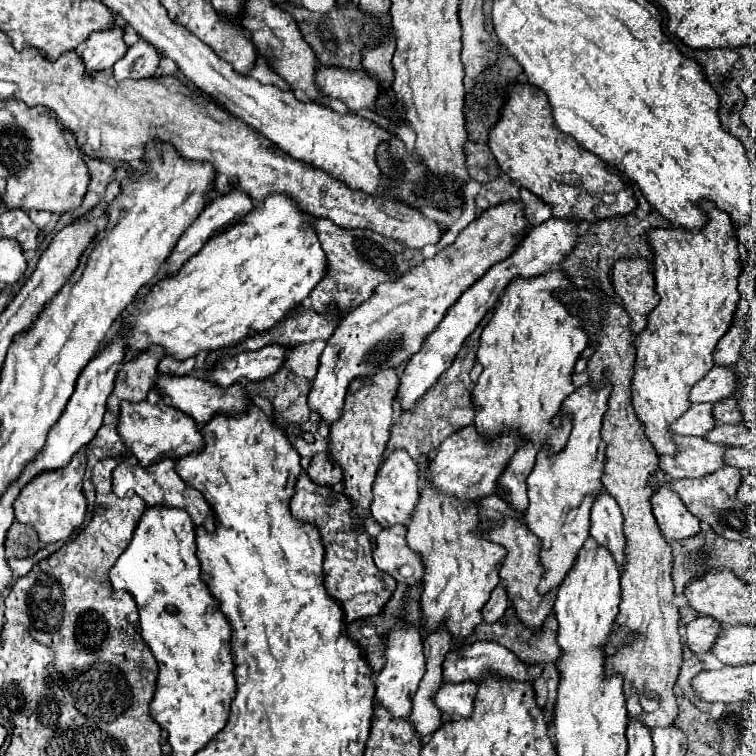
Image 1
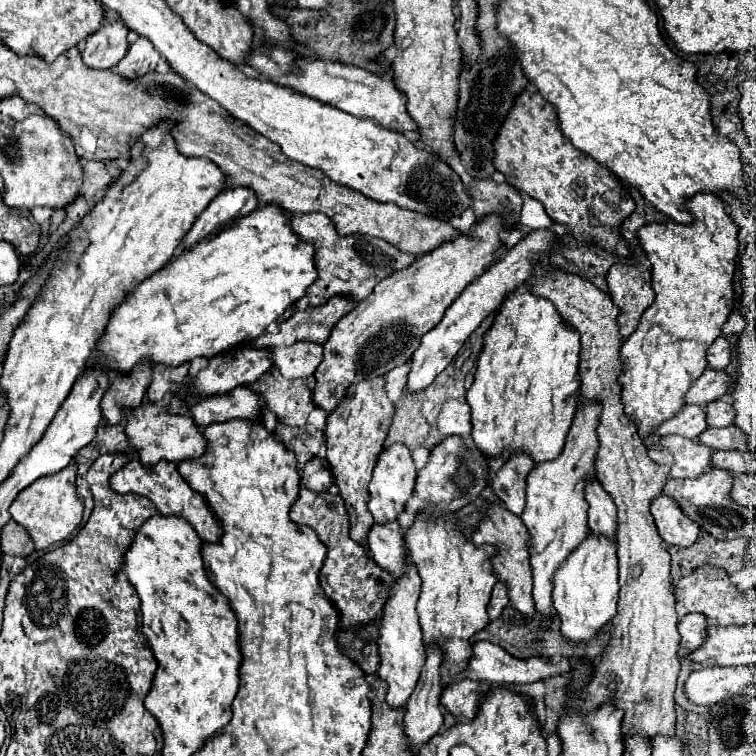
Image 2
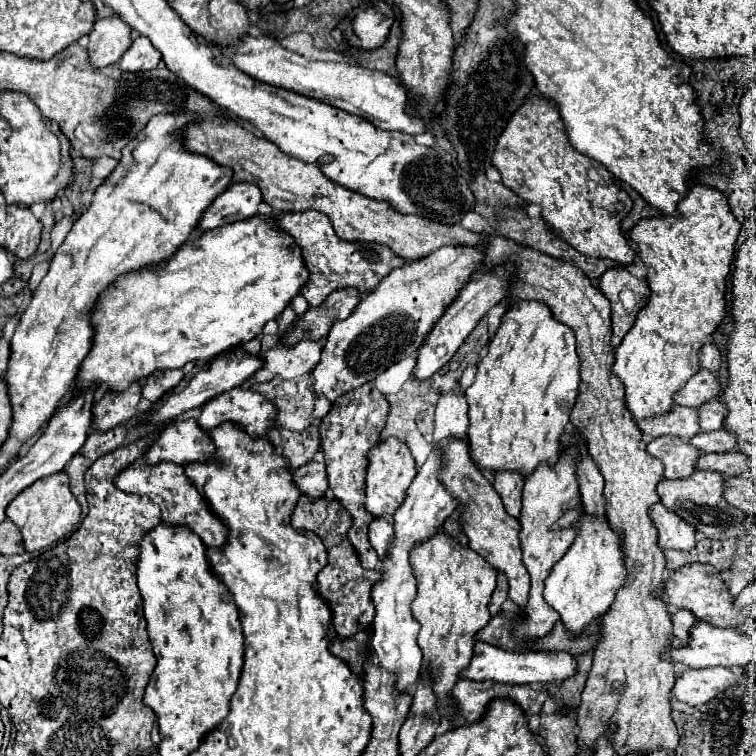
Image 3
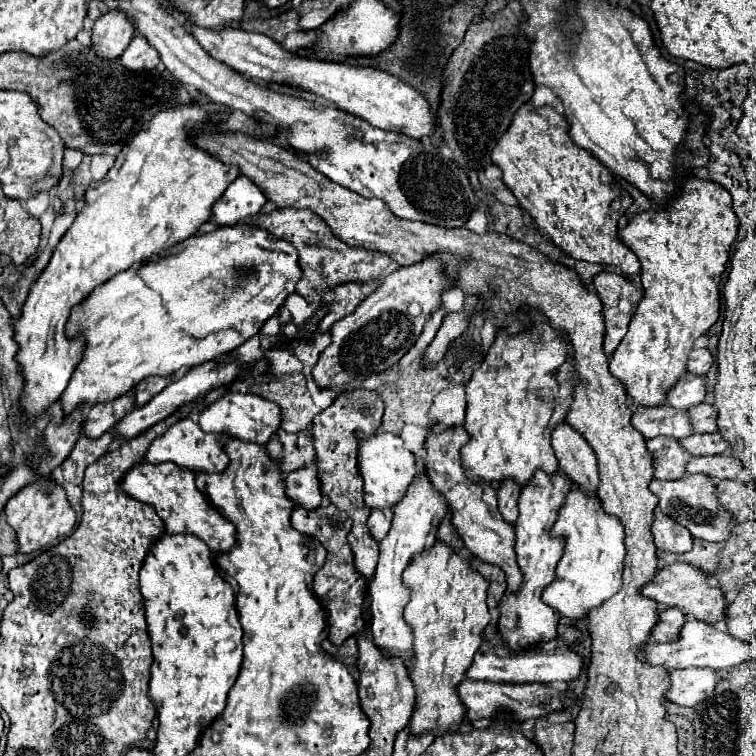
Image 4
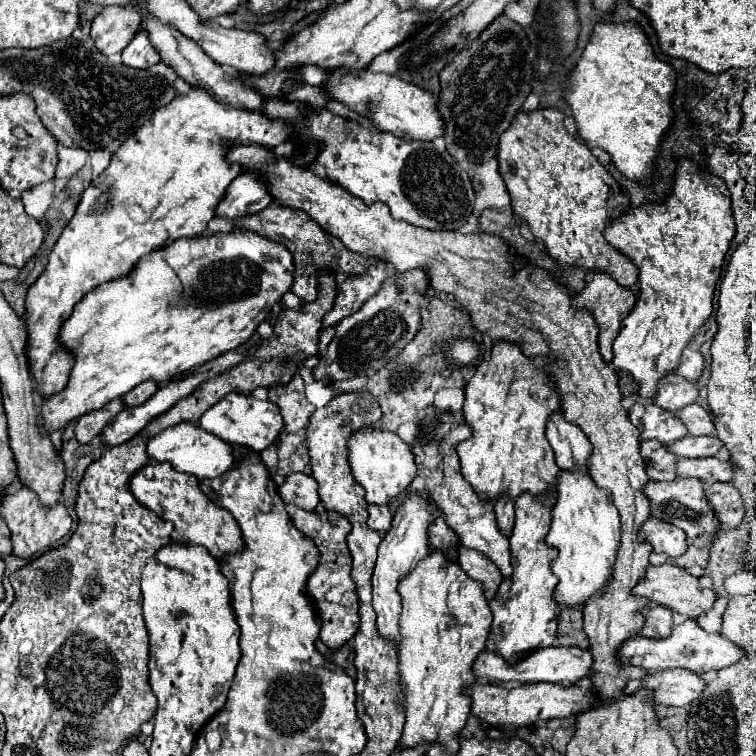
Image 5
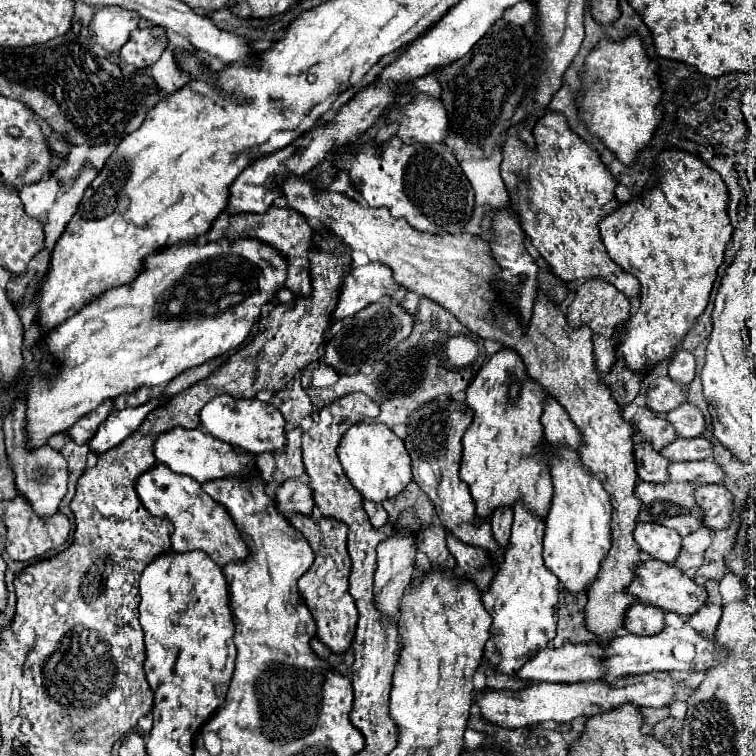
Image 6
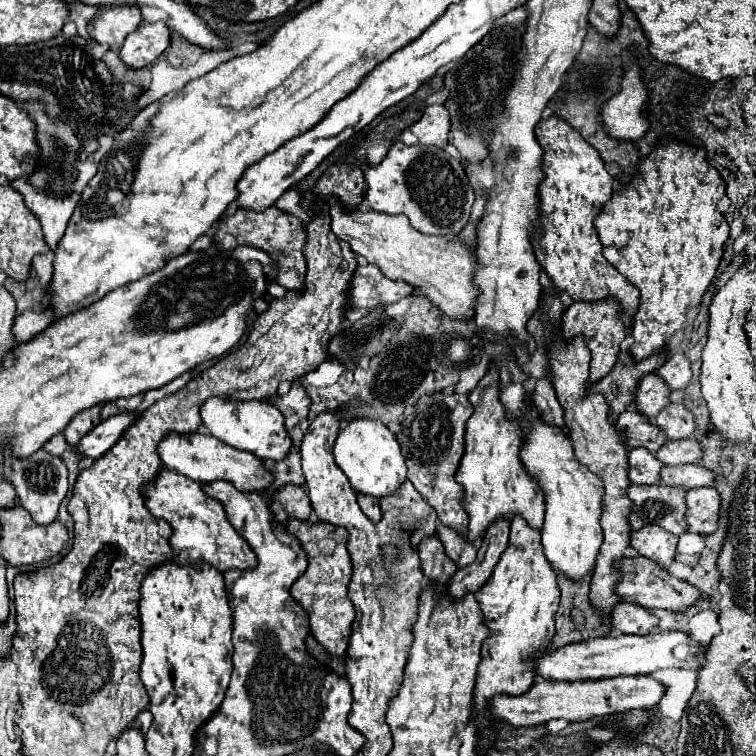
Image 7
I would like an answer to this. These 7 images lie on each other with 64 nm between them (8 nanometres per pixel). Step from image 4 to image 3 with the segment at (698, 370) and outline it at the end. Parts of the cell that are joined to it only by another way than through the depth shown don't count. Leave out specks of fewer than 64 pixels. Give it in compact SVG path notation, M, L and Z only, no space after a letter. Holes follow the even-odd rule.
M714 342L706 344L706 346L700 350L700 364L702 364L702 368L706 368L706 370L718 372L720 366L722 366L722 360L724 360L724 356L722 356L720 348L718 348Z

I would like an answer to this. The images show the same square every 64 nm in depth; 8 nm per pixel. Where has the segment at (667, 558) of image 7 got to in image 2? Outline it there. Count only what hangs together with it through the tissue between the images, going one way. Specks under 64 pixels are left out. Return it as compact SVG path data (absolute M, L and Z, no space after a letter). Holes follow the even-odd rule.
M666 494L656 496L652 500L650 512L652 512L658 532L666 544L688 546L688 544L696 542L696 538L700 534L698 524L692 522L682 512L682 508L678 506L678 502L672 496L666 496Z

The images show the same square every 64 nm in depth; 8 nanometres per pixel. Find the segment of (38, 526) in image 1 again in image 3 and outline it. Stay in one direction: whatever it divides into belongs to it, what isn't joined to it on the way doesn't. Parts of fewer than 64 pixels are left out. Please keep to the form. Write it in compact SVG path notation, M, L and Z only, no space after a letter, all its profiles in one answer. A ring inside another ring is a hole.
M62 470L62 472L52 474L48 478L40 478L32 486L22 490L8 504L6 516L20 528L20 532L24 536L26 550L36 552L36 550L48 548L52 544L58 544L60 540L64 540L64 536L70 536L82 520L82 510L80 510L80 504L70 490L68 472Z

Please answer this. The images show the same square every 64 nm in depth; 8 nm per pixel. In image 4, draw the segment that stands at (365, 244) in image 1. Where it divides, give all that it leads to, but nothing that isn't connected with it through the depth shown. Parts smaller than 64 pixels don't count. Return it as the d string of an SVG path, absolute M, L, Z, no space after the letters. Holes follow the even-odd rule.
M284 208L284 210L274 210L268 216L262 216L254 220L252 224L266 228L270 234L276 238L286 238L298 248L300 256L300 268L304 270L304 276L300 278L300 284L296 286L296 292L304 296L308 304L320 304L322 298L330 288L336 288L340 284L348 282L370 282L370 280L380 280L384 276L384 270L392 264L392 258L386 252L376 252L376 250L366 250L366 248L352 248L338 240L328 224L314 212L310 210L296 210L296 208Z

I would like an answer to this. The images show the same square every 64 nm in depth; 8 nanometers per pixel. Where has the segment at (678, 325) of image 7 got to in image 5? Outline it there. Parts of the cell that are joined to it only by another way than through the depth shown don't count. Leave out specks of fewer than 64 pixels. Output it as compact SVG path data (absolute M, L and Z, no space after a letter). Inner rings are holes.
M680 160L680 162L678 162L674 190L672 190L672 196L670 196L666 202L662 202L662 204L644 204L644 206L640 206L640 208L632 208L630 212L626 212L626 214L620 216L618 220L614 220L610 228L606 228L606 232L604 232L606 240L608 240L616 250L620 250L622 254L630 256L630 258L638 264L638 268L640 268L640 276L638 276L638 280L640 280L640 296L638 296L638 302L636 302L634 310L624 318L620 336L616 338L616 344L614 344L614 358L612 358L612 362L610 362L616 372L628 372L628 374L634 378L634 382L638 384L638 392L636 392L638 396L644 396L644 398L650 398L650 400L656 398L658 384L660 384L668 374L676 372L676 368L680 366L680 358L682 358L684 348L688 346L688 342L696 336L696 332L698 332L698 330L708 322L708 318L712 316L712 312L714 312L714 290L716 290L716 282L718 282L718 278L720 278L722 264L724 264L724 256L726 256L726 252L728 252L728 248L730 248L730 242L732 242L734 234L736 234L736 222L734 222L734 216L732 216L730 192L728 192L728 188L726 188L726 184L724 184L720 178L716 178L716 176L704 176L704 174L700 174L700 168L698 168L696 164L692 164L690 160Z

